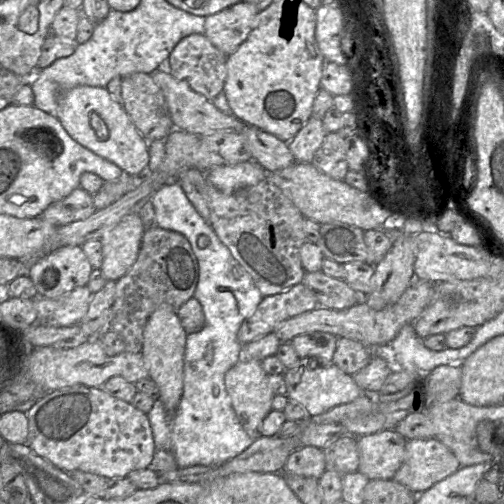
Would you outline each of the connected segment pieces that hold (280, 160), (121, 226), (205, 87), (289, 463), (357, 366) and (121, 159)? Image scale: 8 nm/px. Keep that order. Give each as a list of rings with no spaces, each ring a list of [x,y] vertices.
[[[245,125],[239,132],[247,141],[252,159],[266,172],[284,169],[296,162],[288,143],[276,136],[251,125]]]
[[[138,213],[124,216],[100,238],[103,263],[101,271],[108,281],[118,281],[136,261],[145,227]]]
[[[204,33],[190,34],[182,38],[171,51],[167,70],[178,80],[183,81],[195,92],[212,101],[223,91],[227,76],[227,55],[216,48]]]
[[[315,446],[299,447],[294,450],[285,462],[282,473],[320,479],[326,471],[326,460],[323,449]]]
[[[340,337],[337,339],[332,363],[345,373],[353,375],[363,369],[373,356],[372,349],[364,343]]]
[[[80,85],[61,95],[56,118],[69,136],[93,153],[113,162],[125,173],[137,175],[148,169],[150,160],[149,142],[137,130],[121,102],[116,101],[104,87]]]

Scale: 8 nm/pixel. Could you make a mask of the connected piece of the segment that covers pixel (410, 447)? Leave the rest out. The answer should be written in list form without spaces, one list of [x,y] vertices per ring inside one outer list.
[[[415,438],[407,440],[404,462],[392,479],[421,494],[460,467],[455,455],[441,441]]]

